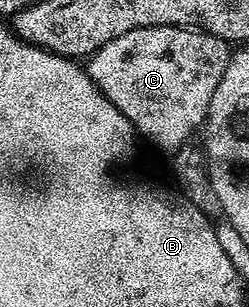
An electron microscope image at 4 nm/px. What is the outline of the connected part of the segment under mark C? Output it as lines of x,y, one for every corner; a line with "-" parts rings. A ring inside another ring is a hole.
185,25
137,27
109,39
86,58
85,68
105,99
129,119
144,142
174,151
207,120
209,103
233,49
217,35

